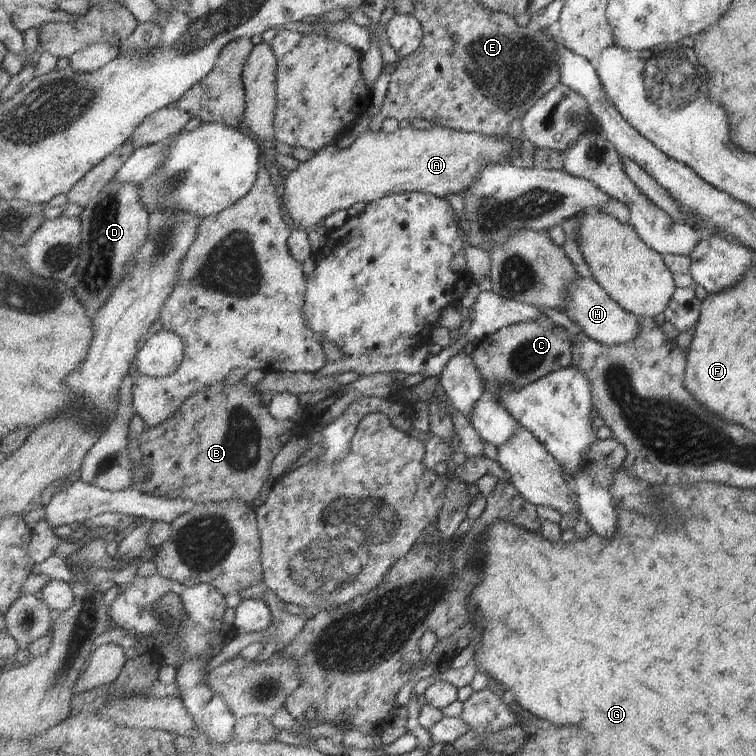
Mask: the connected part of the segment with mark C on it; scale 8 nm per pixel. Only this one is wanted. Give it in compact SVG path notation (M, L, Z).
M543 315L538 319L503 327L499 332L482 339L471 353L478 371L484 380L487 397L500 402L500 396L507 389L526 387L528 384L552 372L573 366L573 336L564 327L556 326L551 318Z

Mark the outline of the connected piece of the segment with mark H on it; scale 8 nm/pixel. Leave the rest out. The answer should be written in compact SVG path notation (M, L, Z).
M581 277L568 286L568 307L564 312L592 339L609 346L628 343L643 332L641 318L613 300L594 278Z

